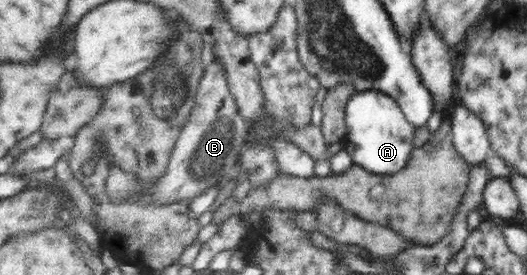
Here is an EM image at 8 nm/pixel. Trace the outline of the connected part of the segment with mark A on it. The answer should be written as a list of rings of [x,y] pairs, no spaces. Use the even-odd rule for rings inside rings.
[[[379,90],[357,91],[345,108],[347,132],[339,140],[352,158],[372,177],[396,175],[408,165],[414,149],[414,126],[408,123],[396,101]]]

